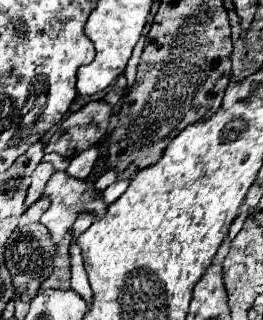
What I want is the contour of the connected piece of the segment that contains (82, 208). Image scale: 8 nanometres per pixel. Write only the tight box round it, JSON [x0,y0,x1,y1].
[42,172,108,244]

